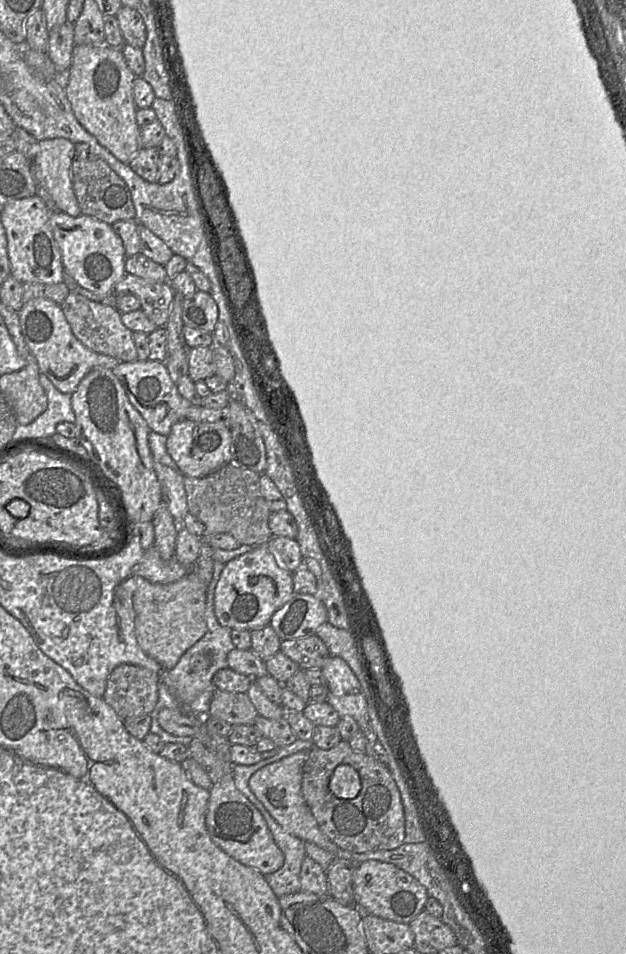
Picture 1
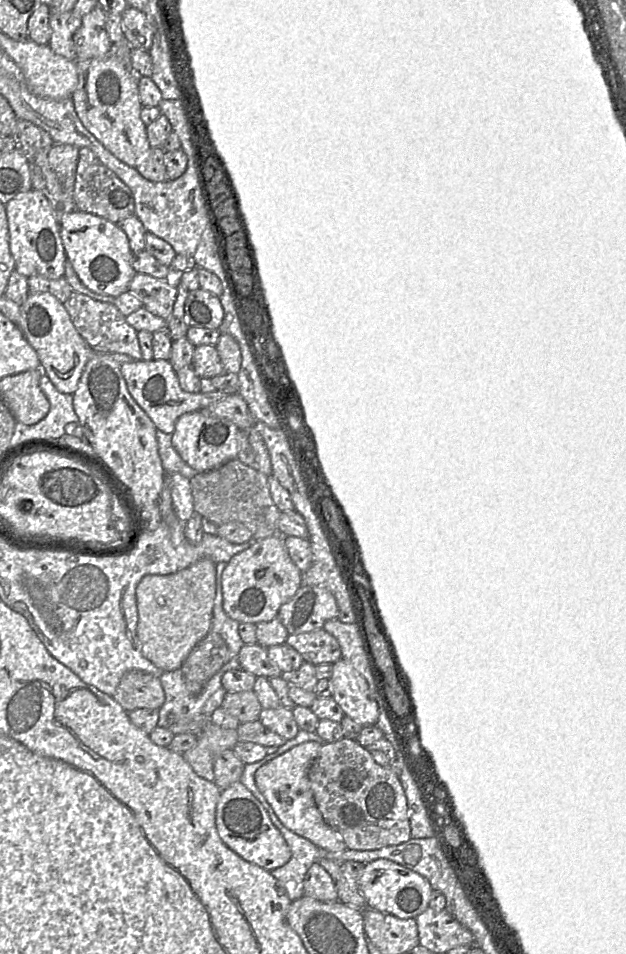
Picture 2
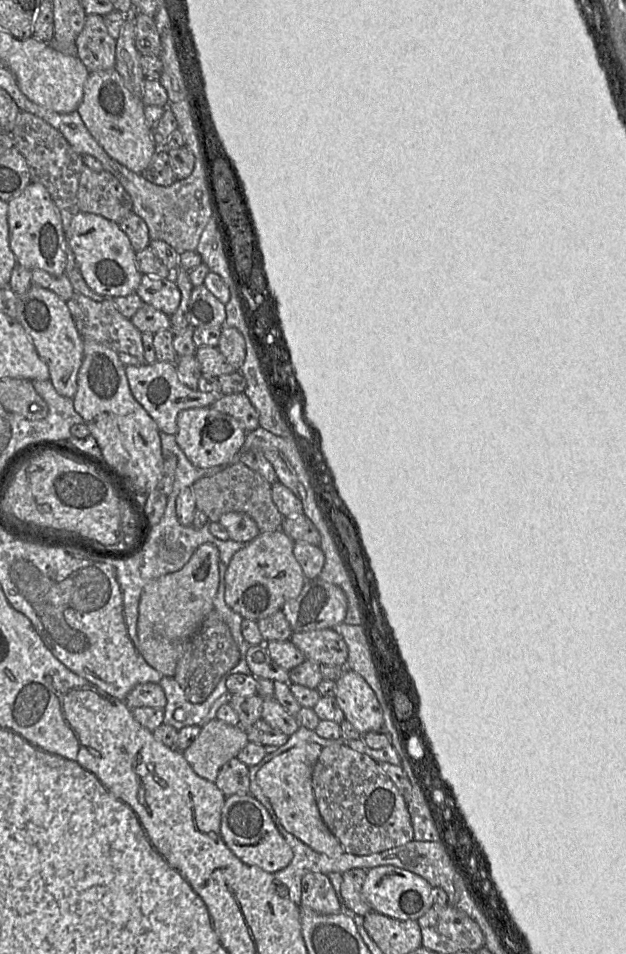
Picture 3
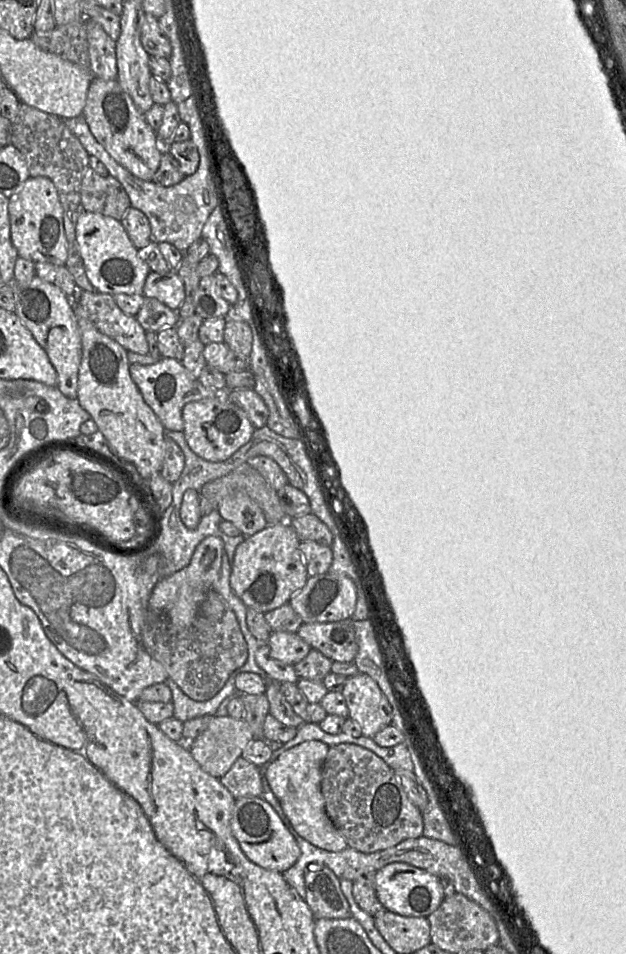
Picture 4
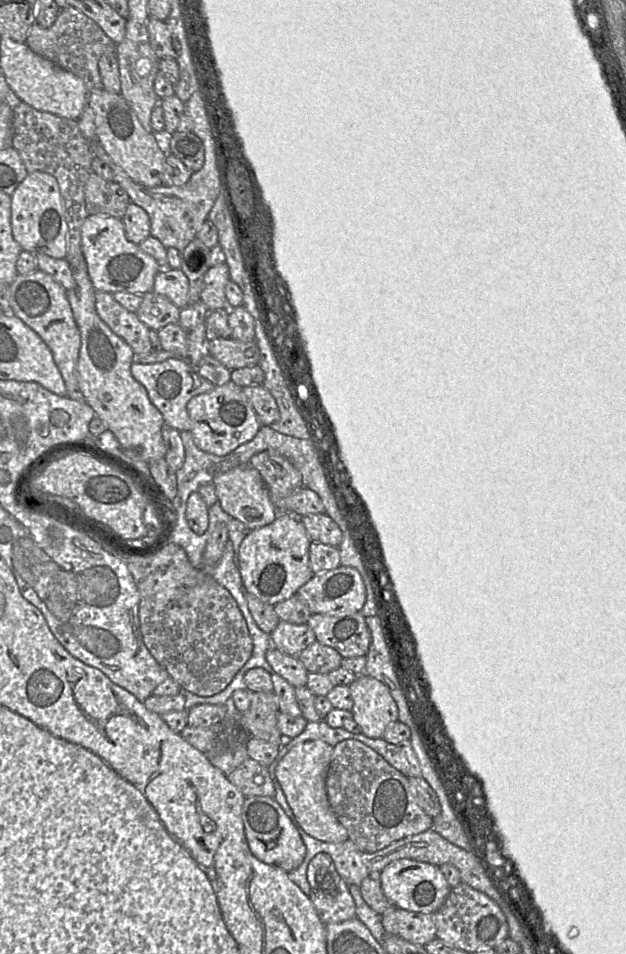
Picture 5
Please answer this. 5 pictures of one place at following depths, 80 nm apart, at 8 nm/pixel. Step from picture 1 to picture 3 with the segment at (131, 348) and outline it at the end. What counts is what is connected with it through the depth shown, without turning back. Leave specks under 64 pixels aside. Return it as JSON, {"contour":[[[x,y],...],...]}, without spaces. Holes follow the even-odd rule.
{"contour":[[[74,293],[66,303],[83,340],[92,340],[114,350],[116,353],[123,352],[138,359],[144,359],[142,332],[132,324],[130,319],[119,312],[112,299],[107,298],[97,302],[82,294]]]}

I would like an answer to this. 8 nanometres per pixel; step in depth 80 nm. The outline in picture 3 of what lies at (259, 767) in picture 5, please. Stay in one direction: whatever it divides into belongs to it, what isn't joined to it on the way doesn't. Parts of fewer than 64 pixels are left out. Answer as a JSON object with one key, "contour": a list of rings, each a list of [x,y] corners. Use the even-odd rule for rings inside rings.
{"contour":[[[234,757],[221,767],[214,783],[226,797],[247,794],[250,787],[249,767]]]}

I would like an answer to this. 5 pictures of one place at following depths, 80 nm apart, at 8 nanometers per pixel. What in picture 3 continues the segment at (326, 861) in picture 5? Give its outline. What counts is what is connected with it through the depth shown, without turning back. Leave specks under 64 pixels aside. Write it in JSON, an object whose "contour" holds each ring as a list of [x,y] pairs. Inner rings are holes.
{"contour":[[[308,872],[302,878],[300,906],[323,915],[345,910],[342,897],[336,893],[328,874],[322,872]]]}

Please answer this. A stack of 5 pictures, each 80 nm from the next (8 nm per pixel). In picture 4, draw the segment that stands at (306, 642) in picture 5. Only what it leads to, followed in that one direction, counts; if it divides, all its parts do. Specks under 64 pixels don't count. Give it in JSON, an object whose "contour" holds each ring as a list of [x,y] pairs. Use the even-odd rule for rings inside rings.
{"contour":[[[274,631],[267,640],[273,658],[295,665],[309,653],[311,647],[296,632]]]}

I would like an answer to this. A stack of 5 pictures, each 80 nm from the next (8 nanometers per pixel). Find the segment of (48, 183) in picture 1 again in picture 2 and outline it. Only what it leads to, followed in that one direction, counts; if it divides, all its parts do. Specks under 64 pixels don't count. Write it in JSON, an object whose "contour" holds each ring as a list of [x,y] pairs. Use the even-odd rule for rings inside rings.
{"contour":[[[54,144],[48,153],[50,167],[65,190],[74,193],[79,148],[69,144]]]}

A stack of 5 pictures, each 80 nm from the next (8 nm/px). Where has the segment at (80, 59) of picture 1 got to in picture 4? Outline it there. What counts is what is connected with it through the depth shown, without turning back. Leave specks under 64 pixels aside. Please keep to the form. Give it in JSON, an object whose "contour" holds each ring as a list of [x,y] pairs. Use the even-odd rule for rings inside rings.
{"contour":[[[93,78],[82,116],[97,142],[117,163],[142,180],[152,180],[162,155],[160,140],[117,80]]]}

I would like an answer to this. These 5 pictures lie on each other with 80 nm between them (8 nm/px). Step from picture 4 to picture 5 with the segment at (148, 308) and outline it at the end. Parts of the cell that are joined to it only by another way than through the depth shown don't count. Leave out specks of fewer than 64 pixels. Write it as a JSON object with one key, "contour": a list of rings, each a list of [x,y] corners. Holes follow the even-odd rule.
{"contour":[[[150,291],[143,295],[142,303],[136,314],[149,329],[158,332],[168,324],[179,322],[180,308],[165,296]]]}

